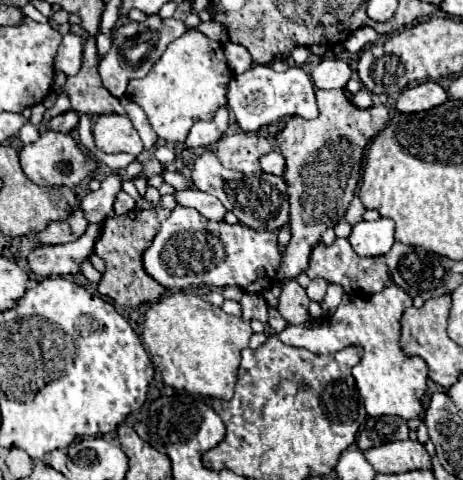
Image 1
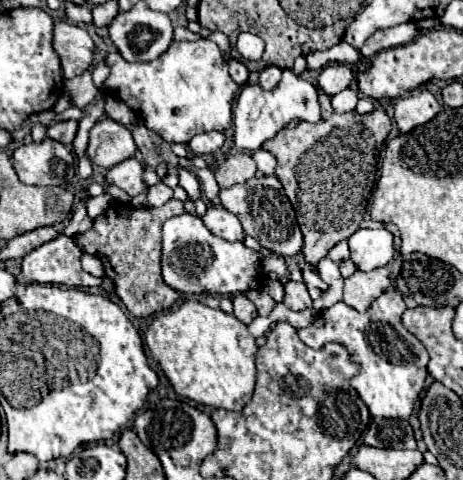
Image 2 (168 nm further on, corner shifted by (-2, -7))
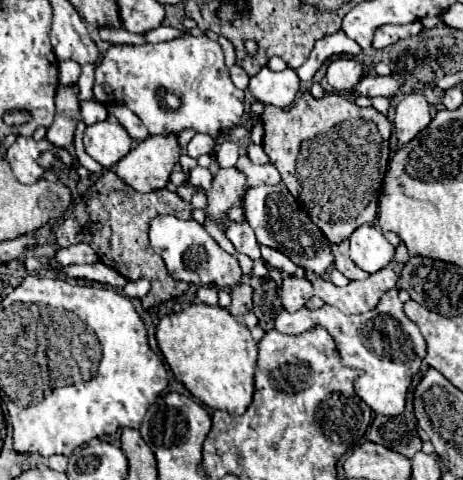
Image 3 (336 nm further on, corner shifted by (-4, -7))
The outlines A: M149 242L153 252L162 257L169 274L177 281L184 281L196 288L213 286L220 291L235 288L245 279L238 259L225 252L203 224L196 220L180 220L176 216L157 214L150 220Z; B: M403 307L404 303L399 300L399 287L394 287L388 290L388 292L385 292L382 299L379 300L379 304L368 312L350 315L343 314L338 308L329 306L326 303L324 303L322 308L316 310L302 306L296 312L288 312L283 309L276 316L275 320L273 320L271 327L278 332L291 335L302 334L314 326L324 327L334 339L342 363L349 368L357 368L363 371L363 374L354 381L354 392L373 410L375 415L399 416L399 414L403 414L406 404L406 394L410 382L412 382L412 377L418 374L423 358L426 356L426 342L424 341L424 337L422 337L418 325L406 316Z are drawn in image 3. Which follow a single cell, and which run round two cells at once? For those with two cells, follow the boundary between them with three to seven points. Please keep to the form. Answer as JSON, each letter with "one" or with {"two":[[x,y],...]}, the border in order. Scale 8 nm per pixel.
{"A":"one","B":"one"}

